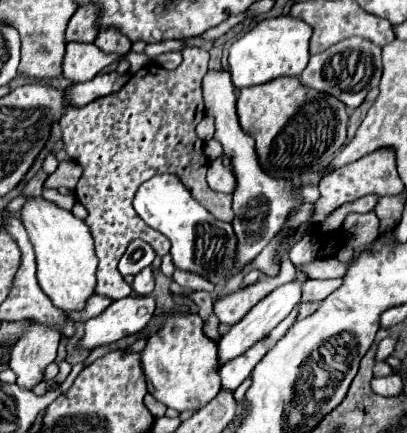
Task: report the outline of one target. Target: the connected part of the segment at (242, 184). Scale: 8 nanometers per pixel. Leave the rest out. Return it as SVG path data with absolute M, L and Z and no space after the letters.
M208 69L206 77L202 79L202 97L204 97L204 107L206 115L214 117L214 139L220 141L224 147L224 153L232 159L232 167L236 167L236 191L234 195L234 233L238 237L238 267L250 263L272 239L274 235L284 227L286 217L298 207L298 203L316 203L320 197L318 187L302 187L302 189L292 189L292 183L280 183L272 177L268 177L256 157L256 147L250 135L246 135L236 117L236 87L232 87L230 73L226 69Z

